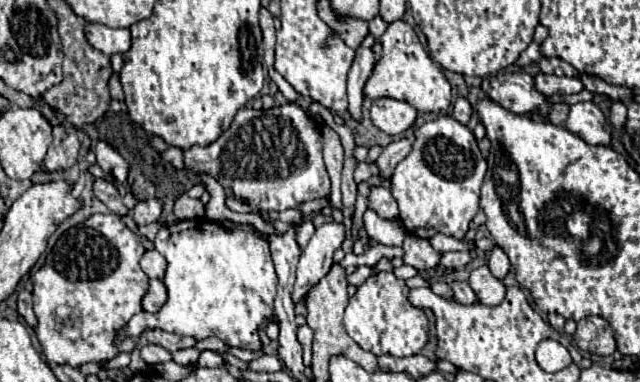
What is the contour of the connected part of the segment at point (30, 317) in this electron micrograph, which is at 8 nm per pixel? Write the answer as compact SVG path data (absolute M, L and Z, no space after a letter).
M19 291L19 299L17 299L17 303L19 303L19 315L23 315L25 317L25 321L27 321L27 325L31 325L31 327L35 327L37 325L37 317L35 317L35 313L33 313L33 301L31 301L31 293L29 291Z

